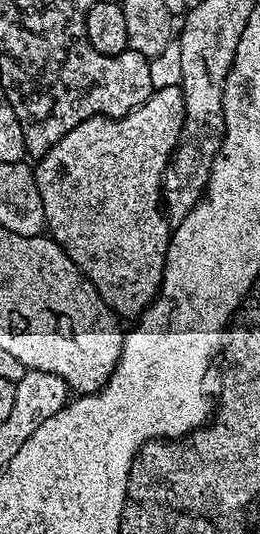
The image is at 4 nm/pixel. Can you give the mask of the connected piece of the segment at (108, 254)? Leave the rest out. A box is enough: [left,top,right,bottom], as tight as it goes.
[34,85,185,320]

